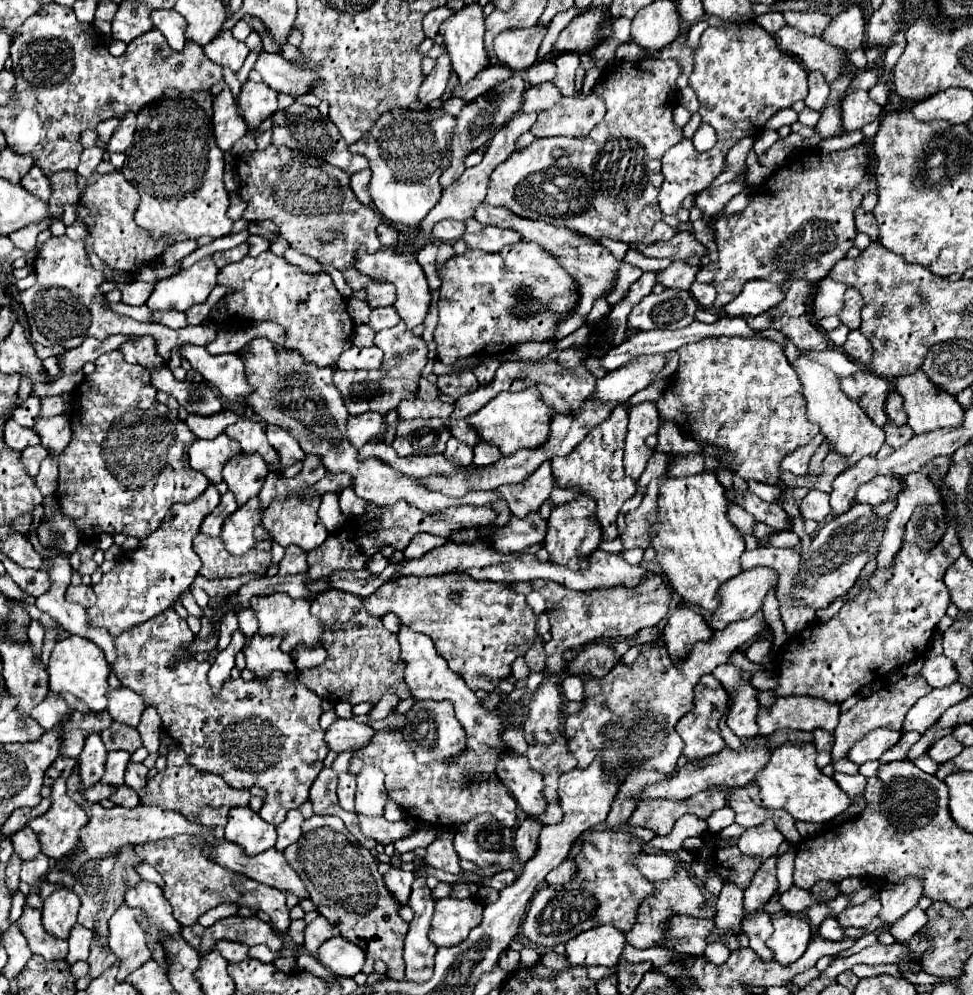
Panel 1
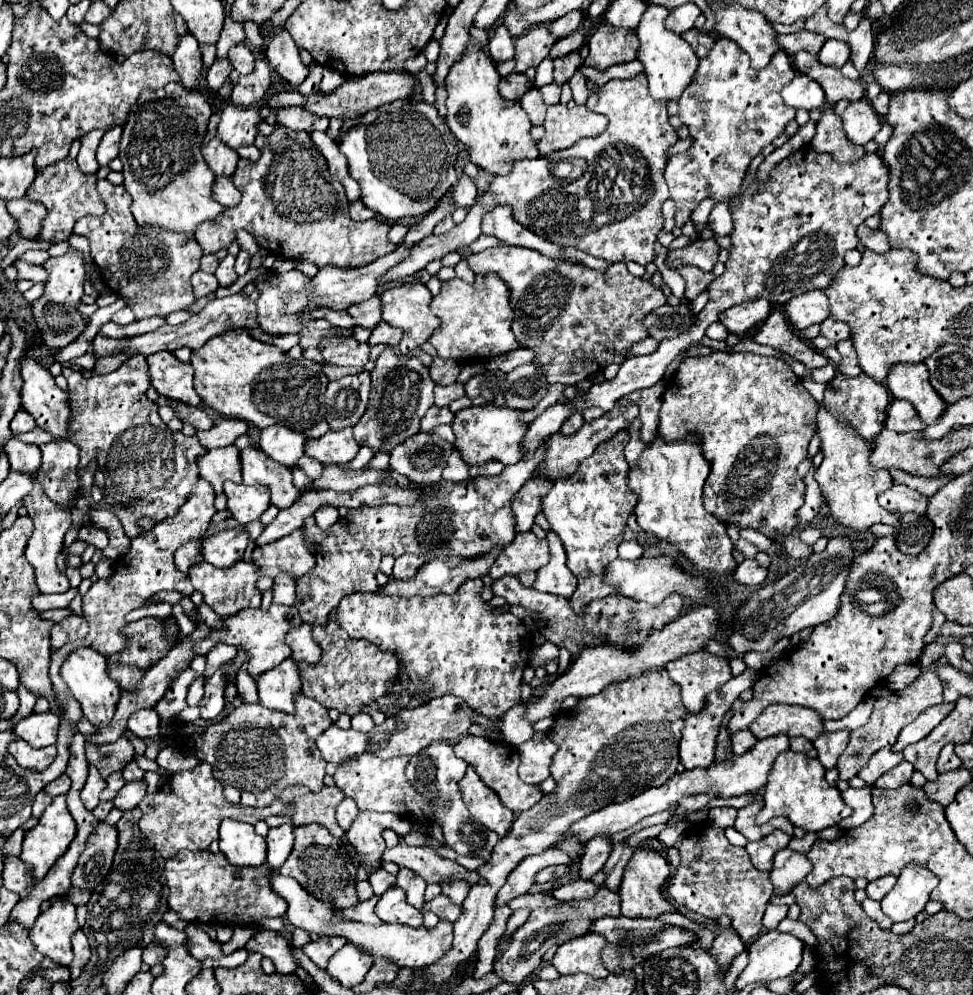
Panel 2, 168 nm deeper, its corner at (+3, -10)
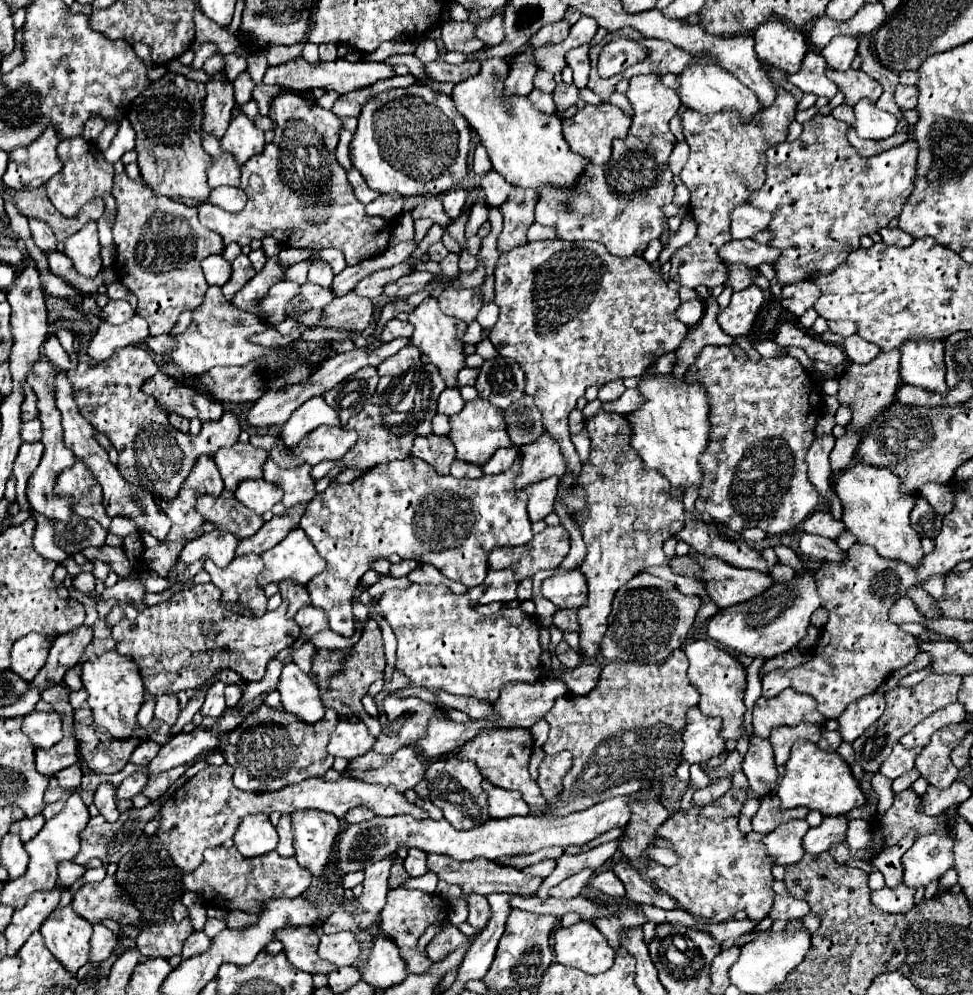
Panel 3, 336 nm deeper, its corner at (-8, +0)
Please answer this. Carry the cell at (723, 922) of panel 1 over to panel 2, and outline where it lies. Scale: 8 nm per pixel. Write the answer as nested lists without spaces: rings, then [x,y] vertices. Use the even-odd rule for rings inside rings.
[[[723,927],[719,933],[715,933],[713,947],[709,949],[709,953],[719,961],[719,965],[729,965],[733,957],[741,951],[745,951],[745,945],[733,927]]]

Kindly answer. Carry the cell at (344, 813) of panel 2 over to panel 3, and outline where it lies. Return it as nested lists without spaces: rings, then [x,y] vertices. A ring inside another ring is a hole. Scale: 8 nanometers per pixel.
[[[356,807],[356,809],[350,809],[344,819],[346,819],[348,823],[360,823],[360,821],[366,821],[366,819],[372,819],[372,817],[374,817],[374,813],[372,813],[370,809],[366,809],[366,807]]]

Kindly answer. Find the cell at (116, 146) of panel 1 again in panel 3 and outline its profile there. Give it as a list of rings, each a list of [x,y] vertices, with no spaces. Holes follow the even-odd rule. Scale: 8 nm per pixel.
[[[122,119],[116,137],[112,139],[110,147],[102,153],[104,159],[106,159],[108,163],[120,161],[120,157],[122,157],[126,151],[132,151],[132,149],[134,149],[134,137],[136,137],[136,135],[134,135],[134,129],[130,127],[130,121],[128,121],[128,119]]]

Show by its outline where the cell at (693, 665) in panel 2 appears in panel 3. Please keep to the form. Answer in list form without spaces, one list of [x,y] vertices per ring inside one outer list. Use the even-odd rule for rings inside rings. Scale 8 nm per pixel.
[[[710,639],[688,643],[684,653],[686,653],[688,661],[690,661],[690,667],[688,667],[690,683],[700,693],[700,703],[698,703],[700,711],[710,715],[710,717],[720,717],[724,721],[720,737],[726,739],[726,741],[738,741],[740,737],[752,737],[752,733],[748,733],[746,727],[744,727],[744,713],[746,713],[746,705],[744,705],[746,669],[730,653],[722,651]]]

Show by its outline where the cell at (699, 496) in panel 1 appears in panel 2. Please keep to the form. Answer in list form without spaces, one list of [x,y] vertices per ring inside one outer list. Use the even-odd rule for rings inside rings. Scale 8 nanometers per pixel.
[[[685,437],[685,441],[659,441],[655,439],[639,457],[639,467],[629,471],[629,489],[639,497],[635,515],[637,515],[637,525],[645,531],[655,535],[659,541],[667,543],[669,547],[677,549],[679,553],[685,555],[685,559],[695,565],[699,571],[709,573],[713,577],[723,577],[731,575],[737,567],[733,559],[733,543],[727,535],[727,527],[703,507],[703,483],[709,475],[709,461],[703,457],[697,439],[695,437]]]

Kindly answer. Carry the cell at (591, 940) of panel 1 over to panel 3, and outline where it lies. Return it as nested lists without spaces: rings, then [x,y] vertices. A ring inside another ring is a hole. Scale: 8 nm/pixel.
[[[588,921],[570,927],[558,927],[554,933],[554,959],[566,967],[584,973],[604,973],[612,967],[616,951],[606,943],[606,937]]]

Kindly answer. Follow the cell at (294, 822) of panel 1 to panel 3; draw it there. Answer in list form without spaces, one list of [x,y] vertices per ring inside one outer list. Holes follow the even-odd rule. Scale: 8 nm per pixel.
[[[282,815],[282,819],[276,825],[276,829],[278,829],[278,847],[276,847],[276,851],[282,857],[292,857],[294,855],[294,847],[292,847],[292,823],[290,823],[290,815]]]

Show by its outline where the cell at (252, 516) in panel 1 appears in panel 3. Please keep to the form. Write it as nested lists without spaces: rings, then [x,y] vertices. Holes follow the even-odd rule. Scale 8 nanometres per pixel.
[[[204,533],[186,543],[180,553],[182,563],[194,563],[198,559],[212,559],[218,567],[226,567],[234,559],[234,551],[240,539],[234,539],[230,533]]]

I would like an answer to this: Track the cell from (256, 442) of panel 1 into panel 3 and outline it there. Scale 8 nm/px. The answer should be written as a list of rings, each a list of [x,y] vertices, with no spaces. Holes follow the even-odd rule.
[[[272,459],[264,463],[264,479],[268,483],[280,485],[284,491],[284,507],[296,507],[296,505],[308,505],[316,495],[316,481],[310,475],[312,465],[302,465],[294,469],[280,469]]]

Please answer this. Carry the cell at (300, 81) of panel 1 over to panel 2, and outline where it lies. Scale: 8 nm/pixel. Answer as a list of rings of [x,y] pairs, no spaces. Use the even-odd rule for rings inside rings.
[[[369,73],[363,77],[349,77],[345,79],[345,83],[341,87],[337,87],[335,91],[323,95],[323,91],[305,95],[305,105],[303,109],[315,113],[315,115],[325,115],[325,117],[355,117],[355,115],[363,115],[375,107],[387,105],[395,99],[403,99],[407,97],[407,93],[411,93],[411,89],[415,87],[415,79],[413,75],[405,75],[405,73]]]

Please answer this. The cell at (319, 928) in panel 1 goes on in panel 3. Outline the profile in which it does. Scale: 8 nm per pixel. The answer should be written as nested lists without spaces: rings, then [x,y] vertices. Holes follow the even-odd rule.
[[[342,931],[334,935],[322,935],[318,955],[338,967],[346,967],[356,963],[360,951],[358,943],[354,943],[354,935],[350,935],[350,931]]]

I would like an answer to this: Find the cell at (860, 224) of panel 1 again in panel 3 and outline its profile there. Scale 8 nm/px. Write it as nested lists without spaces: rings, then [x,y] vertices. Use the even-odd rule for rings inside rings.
[[[884,227],[878,231],[882,235],[882,241],[886,245],[896,245],[896,247],[910,247],[914,243],[914,237],[906,235],[904,231],[900,229],[890,229],[890,227]]]

